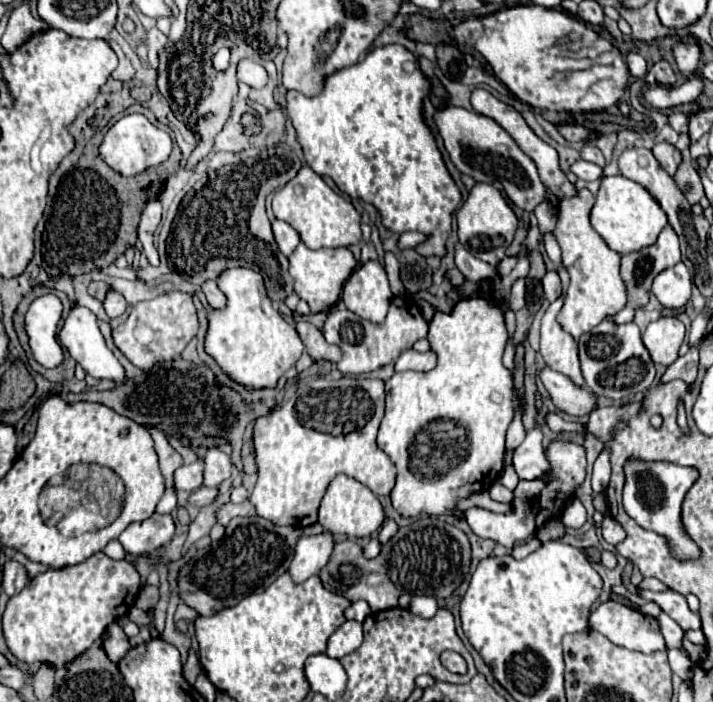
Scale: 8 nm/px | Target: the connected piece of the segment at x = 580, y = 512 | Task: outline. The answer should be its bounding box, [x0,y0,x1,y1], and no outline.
[561,500,587,528]

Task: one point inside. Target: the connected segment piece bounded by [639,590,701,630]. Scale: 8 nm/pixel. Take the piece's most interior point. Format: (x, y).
(673, 603)

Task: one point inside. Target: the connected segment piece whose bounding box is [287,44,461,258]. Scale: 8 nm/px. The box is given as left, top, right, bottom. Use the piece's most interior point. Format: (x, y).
(365, 130)

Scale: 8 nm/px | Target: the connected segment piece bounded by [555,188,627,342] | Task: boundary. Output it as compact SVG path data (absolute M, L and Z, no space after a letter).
M587 188L579 190L577 198L567 198L565 202L561 202L555 228L555 236L563 252L563 264L567 266L571 276L567 294L563 298L563 308L557 314L557 322L567 334L575 338L575 342L579 340L579 336L591 332L607 316L617 314L627 304L627 288L619 274L621 256L605 244L605 240L593 230L589 222L593 202L595 196Z

